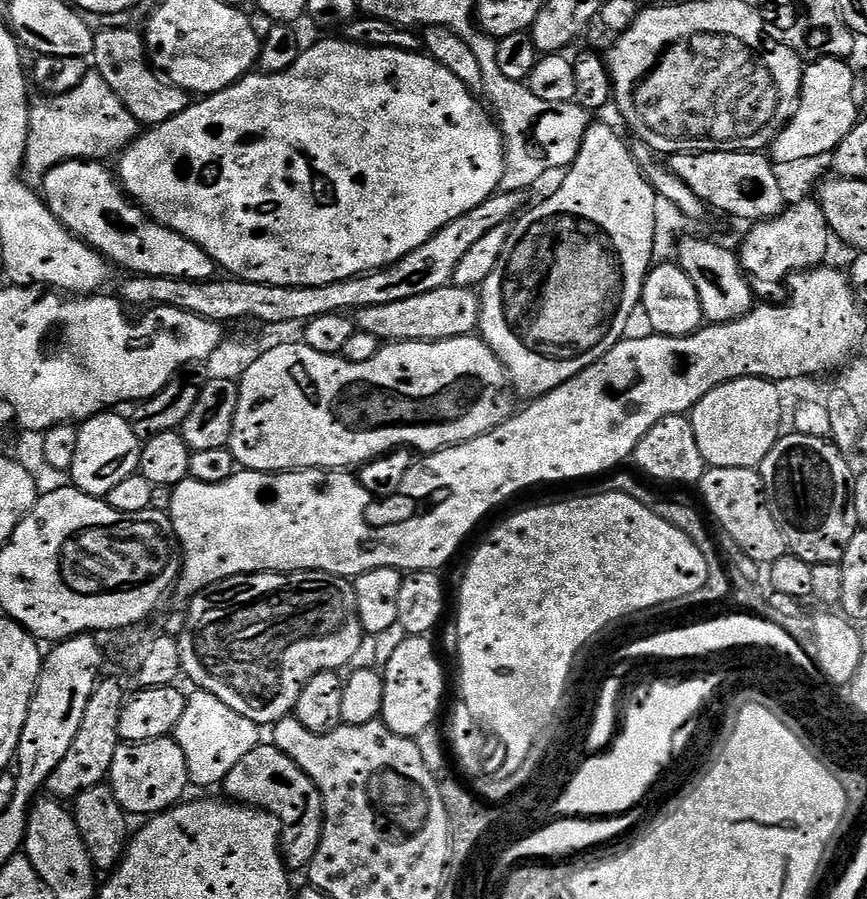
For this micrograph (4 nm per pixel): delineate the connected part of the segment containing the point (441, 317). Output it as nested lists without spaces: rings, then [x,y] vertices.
[[[449,286],[418,294],[418,298],[402,298],[402,302],[386,302],[386,306],[366,306],[355,313],[357,329],[374,334],[381,342],[438,342],[459,336],[471,336],[480,326],[480,297],[473,289]]]

